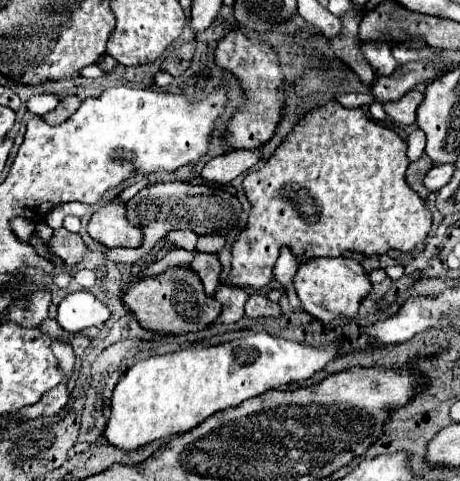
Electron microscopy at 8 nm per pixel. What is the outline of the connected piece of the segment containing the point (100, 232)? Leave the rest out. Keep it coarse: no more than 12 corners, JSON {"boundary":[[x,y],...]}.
{"boundary":[[107,200],[89,220],[91,238],[107,248],[137,248],[141,230],[125,206]]}

